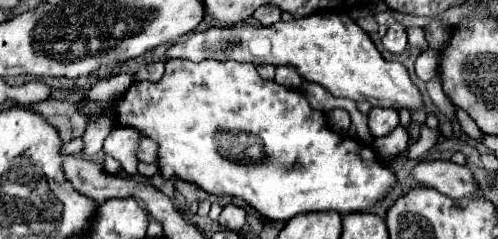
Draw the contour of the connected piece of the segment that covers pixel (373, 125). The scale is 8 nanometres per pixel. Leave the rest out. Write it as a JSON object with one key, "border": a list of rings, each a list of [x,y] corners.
{"border":[[[373,107],[367,117],[369,117],[369,129],[375,137],[387,135],[399,125],[399,115],[391,107]]]}

